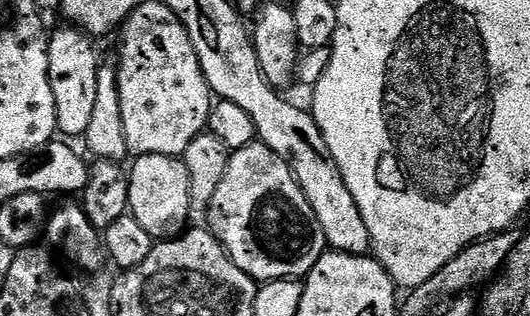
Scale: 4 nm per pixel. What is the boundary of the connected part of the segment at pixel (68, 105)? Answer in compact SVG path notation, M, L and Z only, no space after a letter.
M71 24L65 27L65 30L51 31L48 39L48 75L50 92L54 92L57 131L65 139L76 140L86 132L86 128L90 128L100 66L96 62L96 50L92 47L93 39Z

